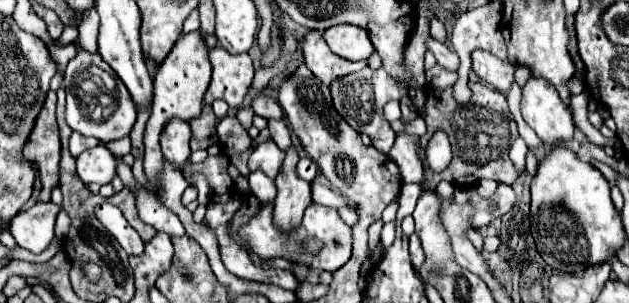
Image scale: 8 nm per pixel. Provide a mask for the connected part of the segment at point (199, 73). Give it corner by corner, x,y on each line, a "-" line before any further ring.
201,31
183,35
171,49
171,53
163,59
163,63
157,67
155,75
155,89
153,89
153,105
151,115
145,125
145,173
149,177
149,187
157,189
157,167
163,163
163,153
159,147
159,135
165,129
165,125
171,119
183,119
191,121
197,117
203,109
203,95
207,91
207,85
211,81
211,63
207,59
207,47
201,39

